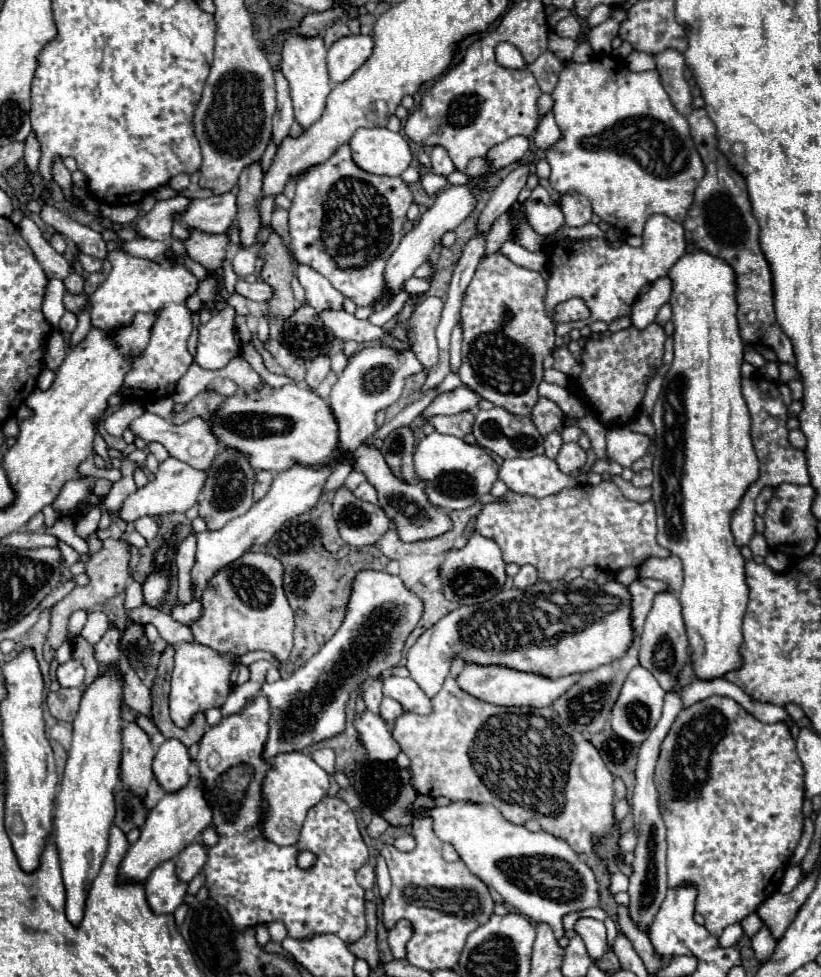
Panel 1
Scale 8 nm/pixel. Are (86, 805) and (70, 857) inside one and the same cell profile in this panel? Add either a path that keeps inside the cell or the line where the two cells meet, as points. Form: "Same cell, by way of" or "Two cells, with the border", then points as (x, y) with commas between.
Same cell, by way of (67, 856)

